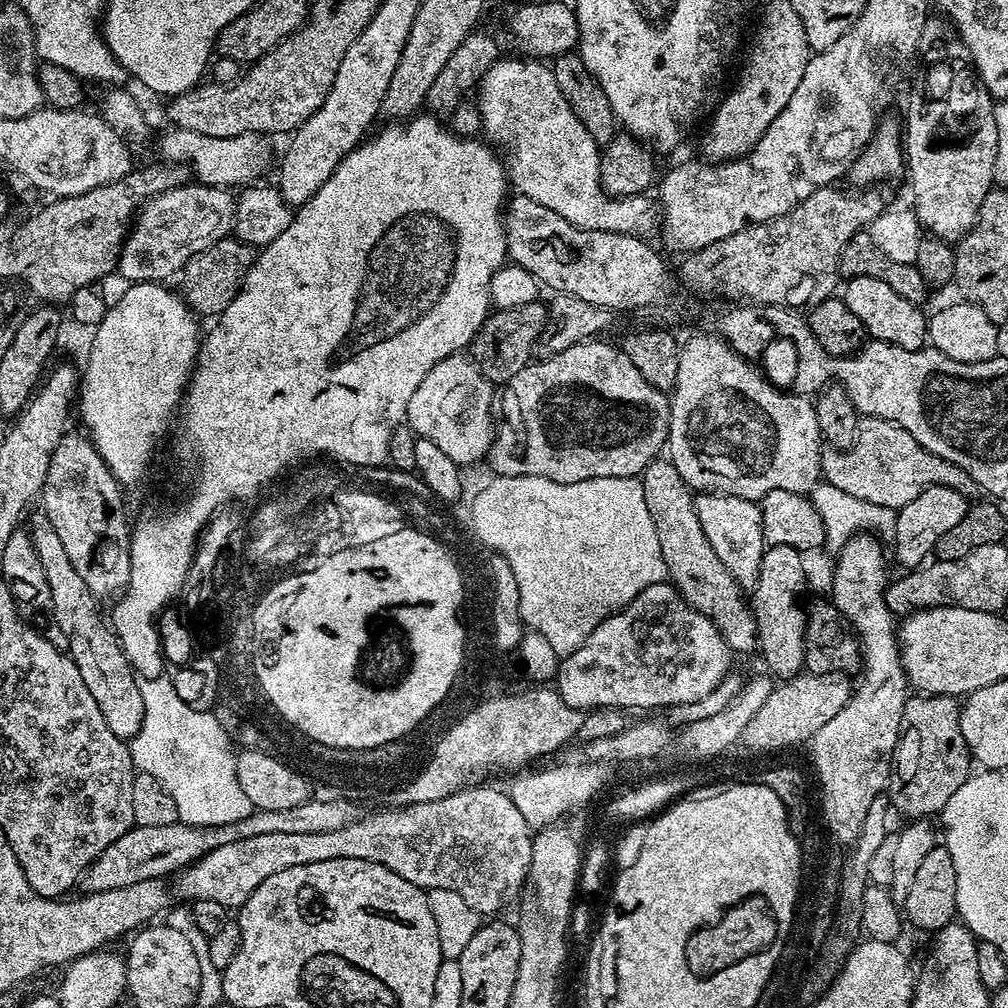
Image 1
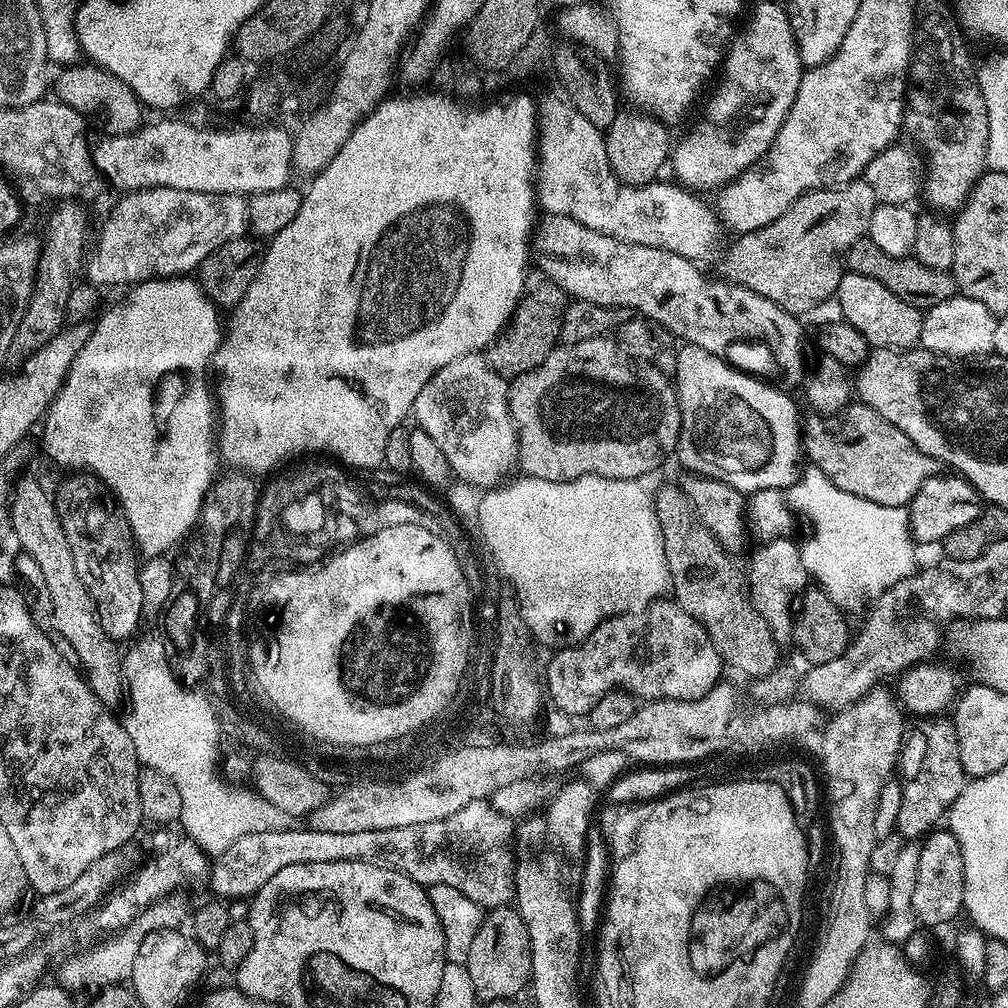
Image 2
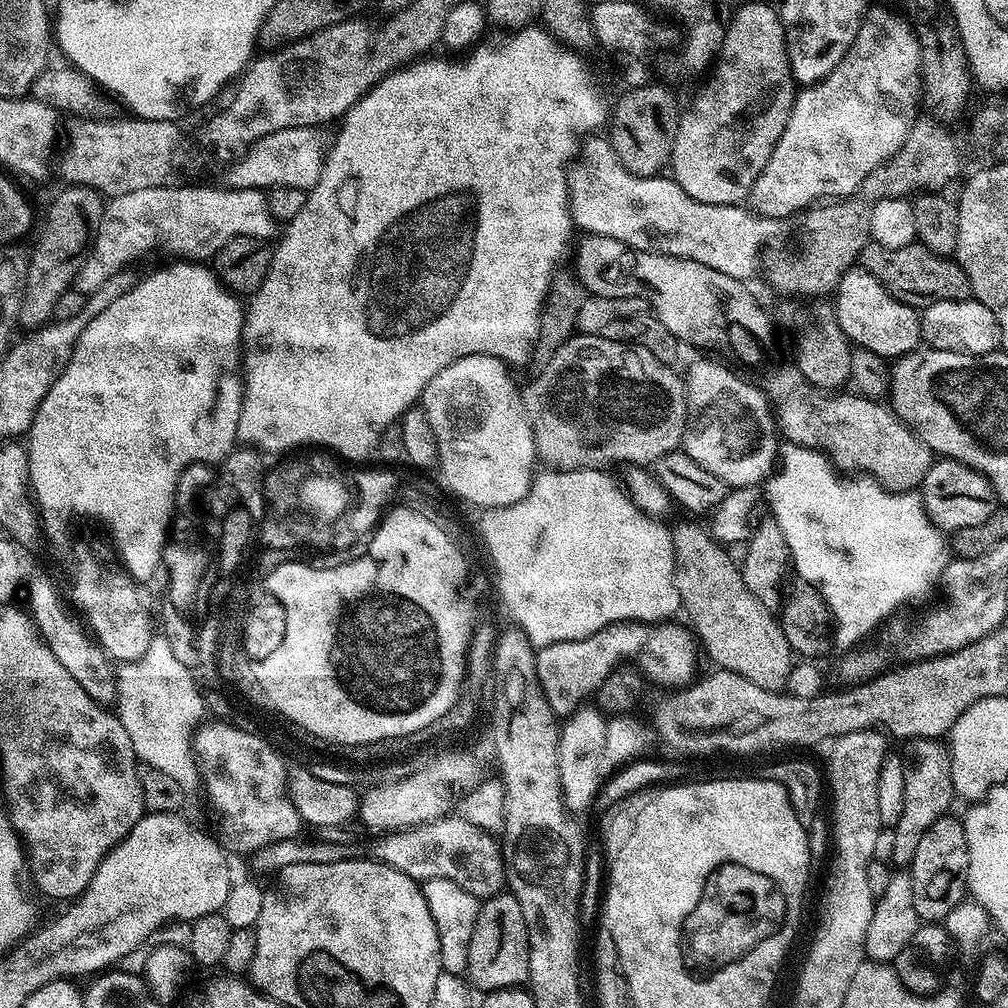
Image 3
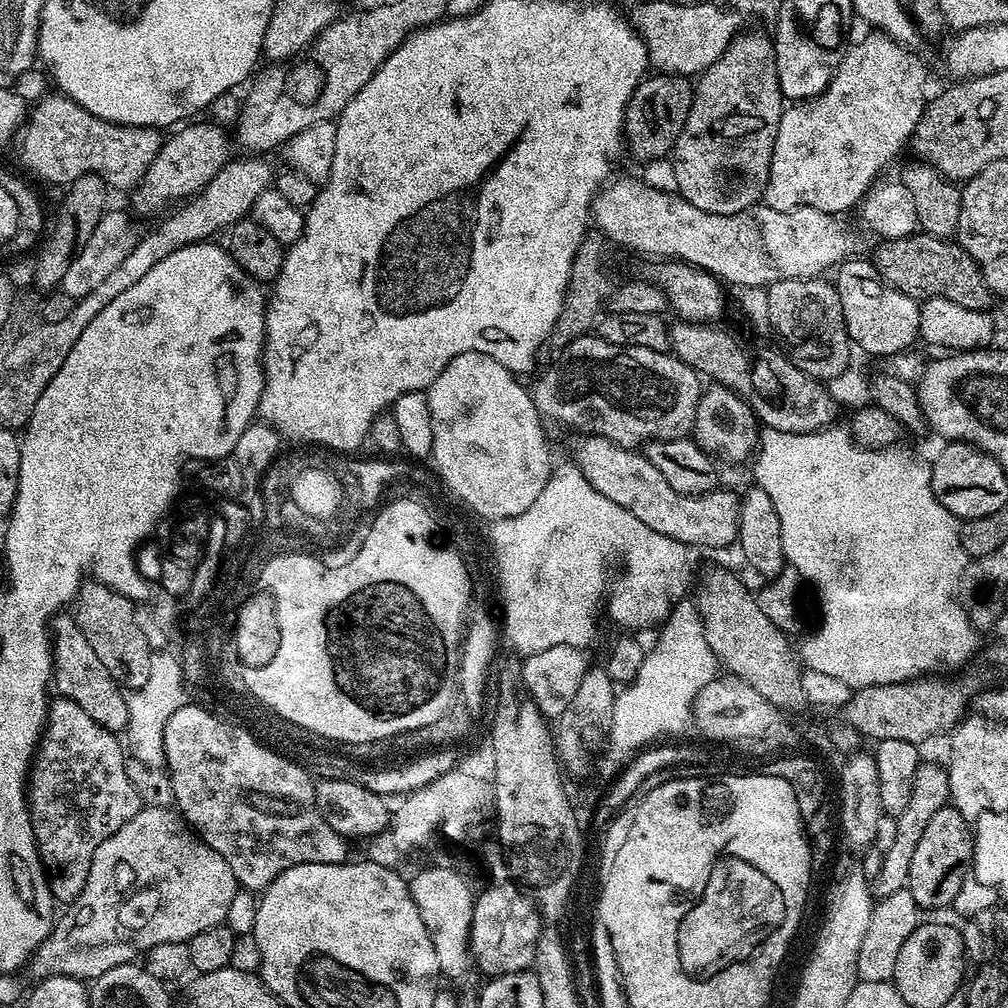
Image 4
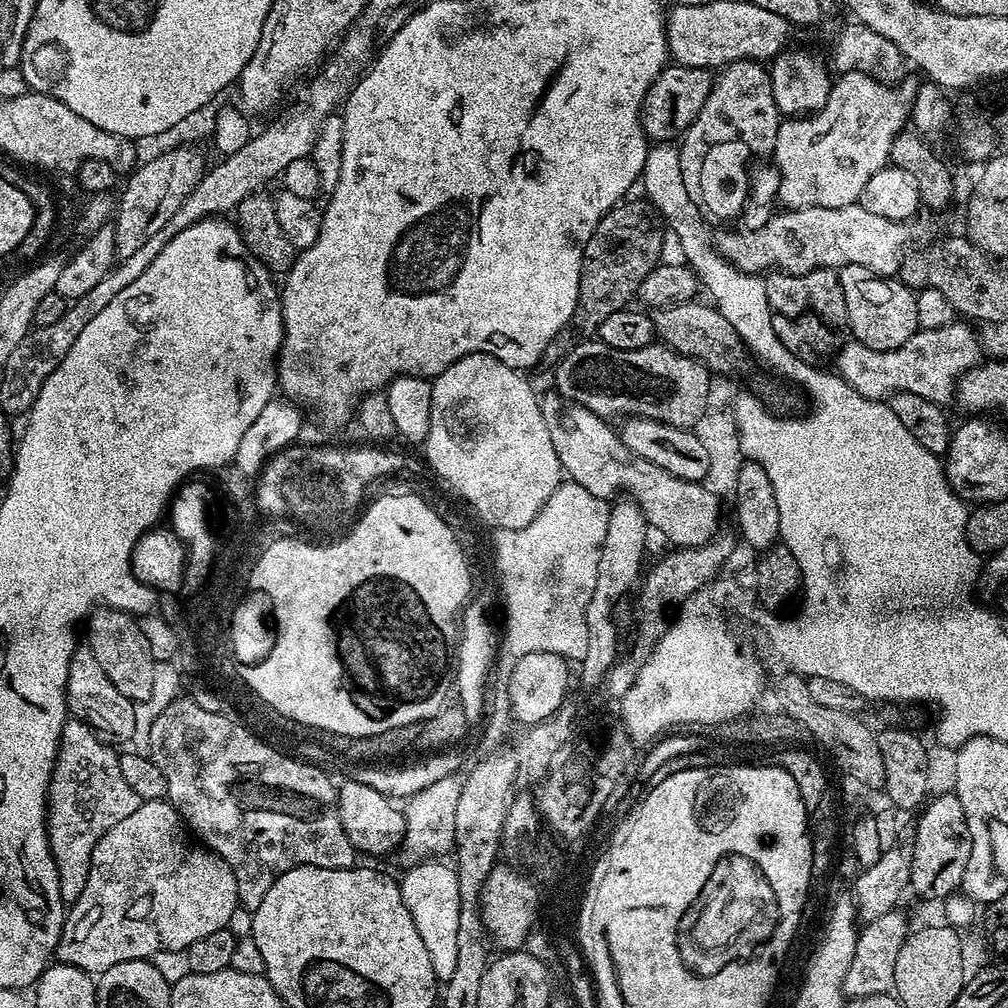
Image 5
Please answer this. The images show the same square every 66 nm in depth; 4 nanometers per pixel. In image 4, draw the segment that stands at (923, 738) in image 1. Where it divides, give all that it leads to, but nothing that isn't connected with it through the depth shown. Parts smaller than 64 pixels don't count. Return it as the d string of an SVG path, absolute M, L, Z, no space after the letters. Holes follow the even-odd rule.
M921 762L916 771L914 786L910 790L910 798L906 806L896 817L896 829L894 830L894 843L890 850L886 850L882 858L882 870L878 870L878 878L870 882L870 887L877 897L889 896L895 892L903 892L908 887L910 878L910 862L914 858L914 849L917 848L922 833L926 830L926 822L938 814L949 803L948 773L943 767L936 764Z

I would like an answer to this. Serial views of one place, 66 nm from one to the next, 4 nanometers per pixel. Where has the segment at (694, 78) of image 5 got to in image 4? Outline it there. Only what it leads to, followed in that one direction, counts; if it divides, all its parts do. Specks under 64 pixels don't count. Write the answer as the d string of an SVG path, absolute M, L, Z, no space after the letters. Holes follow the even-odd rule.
M652 74L641 80L634 90L624 115L624 139L627 151L639 162L662 160L671 153L686 114L690 114L694 84L687 76Z

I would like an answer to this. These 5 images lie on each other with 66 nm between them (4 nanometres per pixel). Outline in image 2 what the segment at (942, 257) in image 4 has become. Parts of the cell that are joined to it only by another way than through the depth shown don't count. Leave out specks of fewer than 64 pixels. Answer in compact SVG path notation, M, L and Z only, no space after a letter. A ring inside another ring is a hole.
M867 238L854 242L854 246L850 246L846 268L847 271L854 274L874 278L874 282L882 282L882 286L886 286L886 290L890 290L890 294L898 294L898 298L902 298L902 302L910 302L910 306L921 310L938 306L938 302L946 302L958 292L956 280L951 271L922 266L922 262L918 262L911 254L891 256L878 250L878 246L874 246L874 242Z

